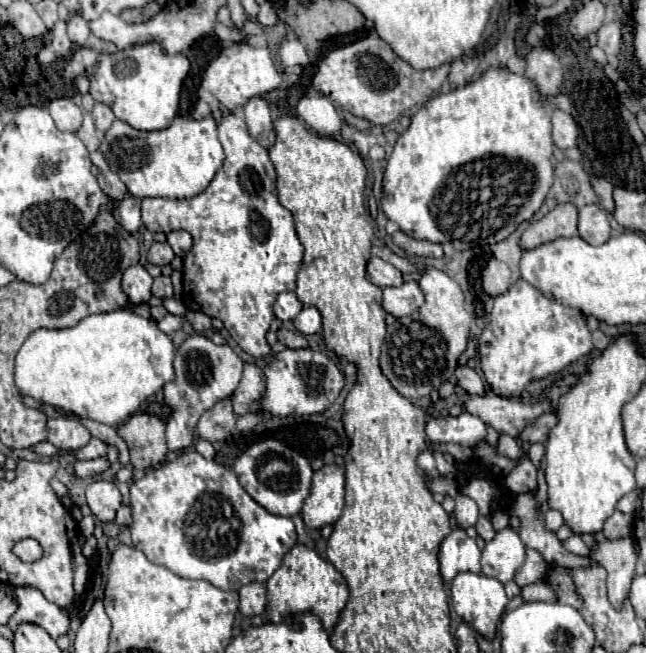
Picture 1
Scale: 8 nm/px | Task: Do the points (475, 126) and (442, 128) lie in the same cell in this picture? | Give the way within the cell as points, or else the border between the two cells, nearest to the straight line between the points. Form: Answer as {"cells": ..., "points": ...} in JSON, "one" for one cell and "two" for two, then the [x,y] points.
{"cells":"one","points":[[459,128]]}

